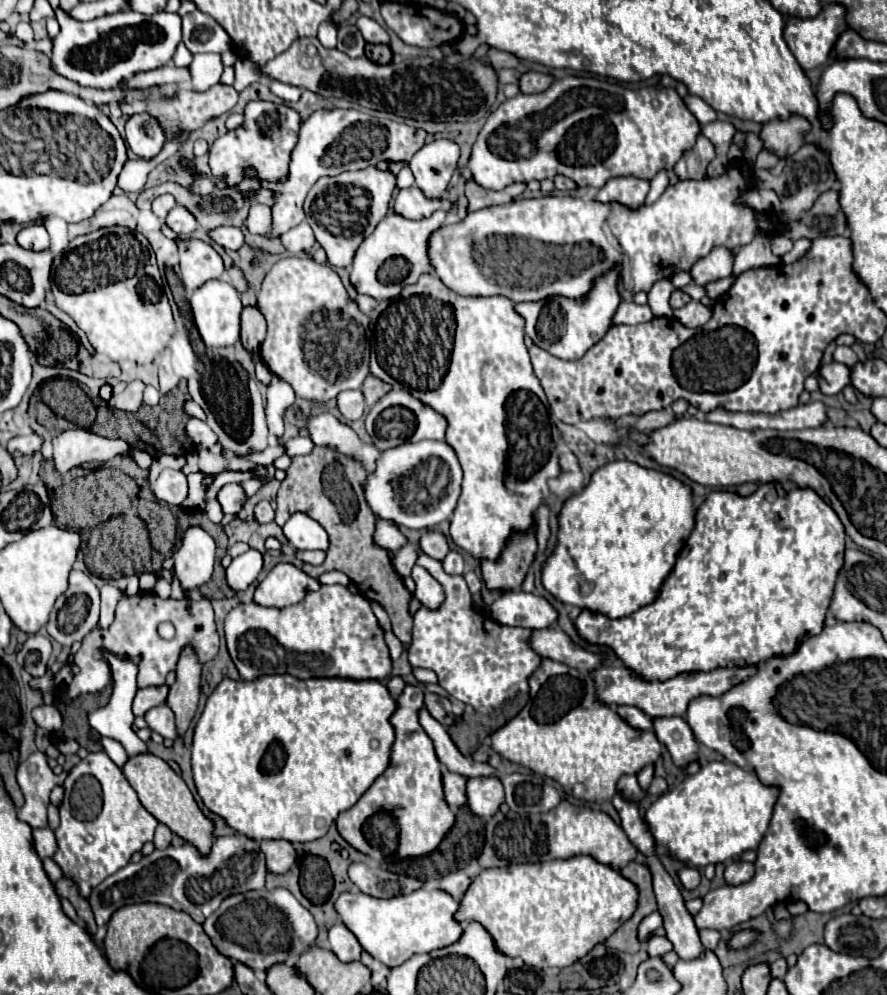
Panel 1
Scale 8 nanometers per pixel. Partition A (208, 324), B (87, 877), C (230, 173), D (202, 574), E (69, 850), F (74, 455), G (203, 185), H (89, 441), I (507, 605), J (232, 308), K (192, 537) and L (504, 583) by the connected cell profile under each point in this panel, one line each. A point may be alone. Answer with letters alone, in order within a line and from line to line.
A J
B E
C
D K
F H
G
I
L

